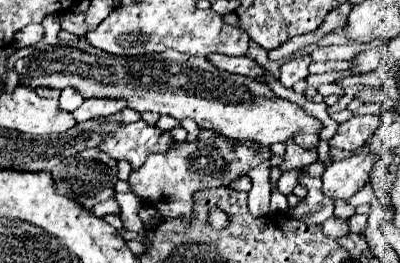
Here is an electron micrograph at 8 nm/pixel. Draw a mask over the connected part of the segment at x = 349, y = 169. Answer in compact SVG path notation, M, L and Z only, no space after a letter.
M362 151L360 155L354 153L348 159L334 161L326 167L322 181L324 181L324 195L332 199L348 199L356 191L360 191L368 183L368 175L376 163L374 151Z

